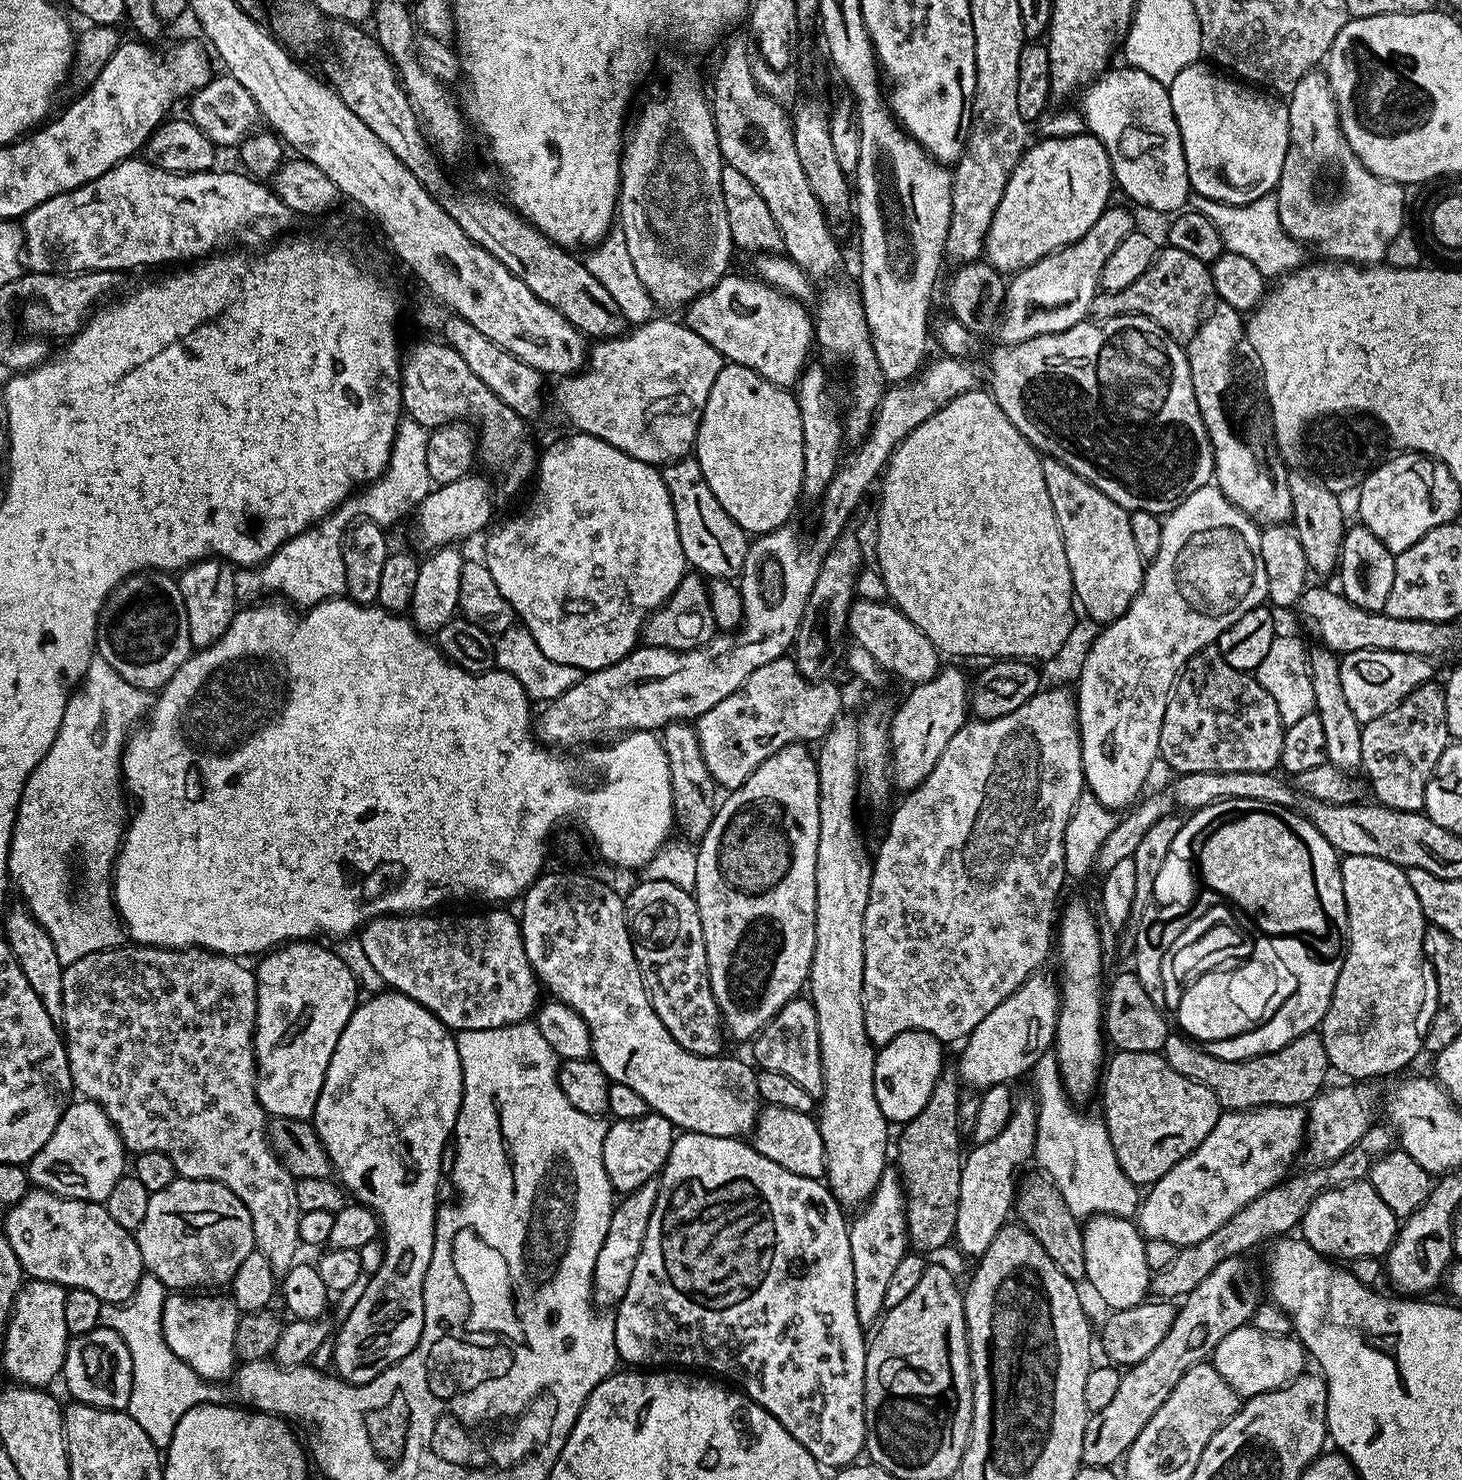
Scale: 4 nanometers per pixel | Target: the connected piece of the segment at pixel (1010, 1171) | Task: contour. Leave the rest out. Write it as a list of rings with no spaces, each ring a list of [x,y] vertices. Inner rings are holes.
[[[1017,1099],[1012,1105],[1010,1122],[990,1142],[982,1142],[963,1157],[962,1190],[958,1190],[958,1218],[954,1233],[957,1244],[968,1256],[979,1258],[994,1242],[1001,1228],[1009,1223],[1014,1212],[1014,1201],[1018,1195],[1016,1175],[1027,1160],[1033,1159],[1036,1151],[1036,1101]],[[1009,1215],[1009,1216],[1008,1216]]]

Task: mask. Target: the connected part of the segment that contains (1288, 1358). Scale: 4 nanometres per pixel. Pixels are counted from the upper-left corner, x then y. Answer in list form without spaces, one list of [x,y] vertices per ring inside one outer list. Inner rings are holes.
[[[1251,1326],[1230,1330],[1230,1334],[1226,1334],[1218,1342],[1210,1357],[1210,1362],[1216,1367],[1218,1374],[1222,1374],[1222,1378],[1226,1378],[1226,1382],[1230,1382],[1230,1386],[1242,1398],[1257,1396],[1263,1392],[1273,1392],[1275,1388],[1281,1388],[1283,1384],[1295,1380],[1297,1376],[1305,1371],[1304,1360],[1306,1361],[1306,1353],[1303,1344],[1299,1340],[1292,1336],[1262,1334],[1262,1330]]]

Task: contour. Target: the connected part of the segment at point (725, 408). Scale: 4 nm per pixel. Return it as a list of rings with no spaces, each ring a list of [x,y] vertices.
[[[725,363],[718,378],[714,378],[714,386],[710,386],[698,426],[694,455],[698,466],[702,466],[706,486],[714,490],[714,498],[722,502],[722,510],[738,522],[743,532],[763,534],[785,527],[791,521],[788,519],[796,503],[802,500],[802,418],[795,395],[789,389],[771,384],[746,366]]]

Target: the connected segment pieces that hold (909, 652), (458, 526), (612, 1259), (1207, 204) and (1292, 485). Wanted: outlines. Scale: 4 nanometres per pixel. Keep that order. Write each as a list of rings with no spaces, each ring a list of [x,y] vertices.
[[[857,599],[848,611],[848,632],[851,639],[852,636],[856,639],[853,641],[858,647],[867,650],[885,672],[893,677],[901,676],[909,685],[934,678],[942,667],[941,653],[937,652],[930,638],[926,638],[926,634],[922,634],[922,630],[918,630],[918,626],[891,603]]]
[[[469,474],[449,484],[433,487],[415,512],[416,536],[424,550],[447,548],[475,532],[483,533],[493,523],[492,488],[482,477]]]
[[[659,1179],[650,1180],[638,1186],[638,1190],[623,1193],[613,1207],[610,1230],[606,1232],[606,1242],[602,1242],[602,1250],[598,1250],[592,1275],[592,1294],[597,1305],[615,1306],[626,1294],[630,1274],[634,1274],[634,1262],[638,1262],[638,1254],[646,1238],[646,1226],[650,1226],[650,1214],[654,1214],[654,1202],[658,1202],[659,1189]]]
[[[1269,194],[1245,204],[1223,204],[1220,200],[1193,195],[1190,204],[1195,211],[1201,212],[1206,218],[1210,218],[1210,222],[1214,222],[1227,251],[1242,254],[1247,261],[1254,262],[1265,278],[1281,277],[1301,263],[1301,245],[1293,240],[1282,226],[1278,218],[1275,195]]]
[[[1292,470],[1288,474],[1288,489],[1292,499],[1291,523],[1302,542],[1306,562],[1313,573],[1328,576],[1337,571],[1340,563],[1340,543],[1344,540],[1344,508],[1340,505],[1341,497],[1331,492],[1322,481],[1303,471]]]

